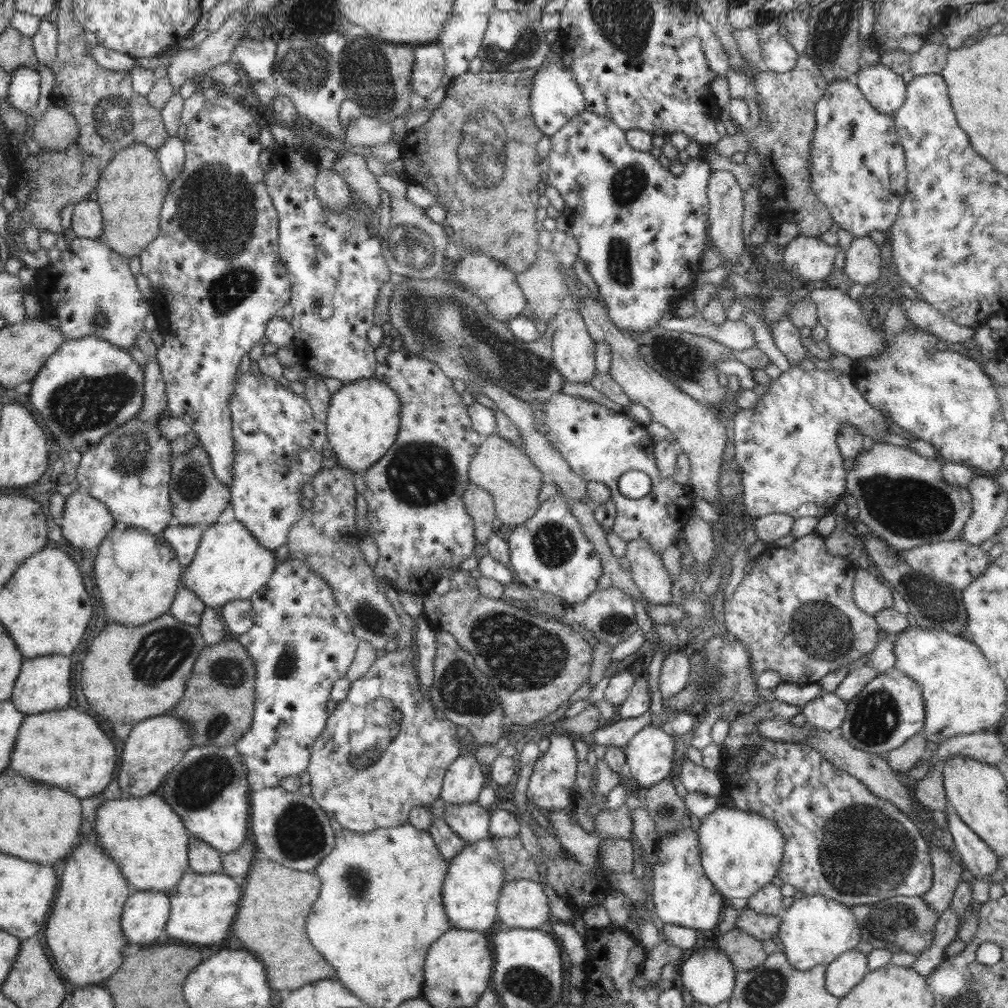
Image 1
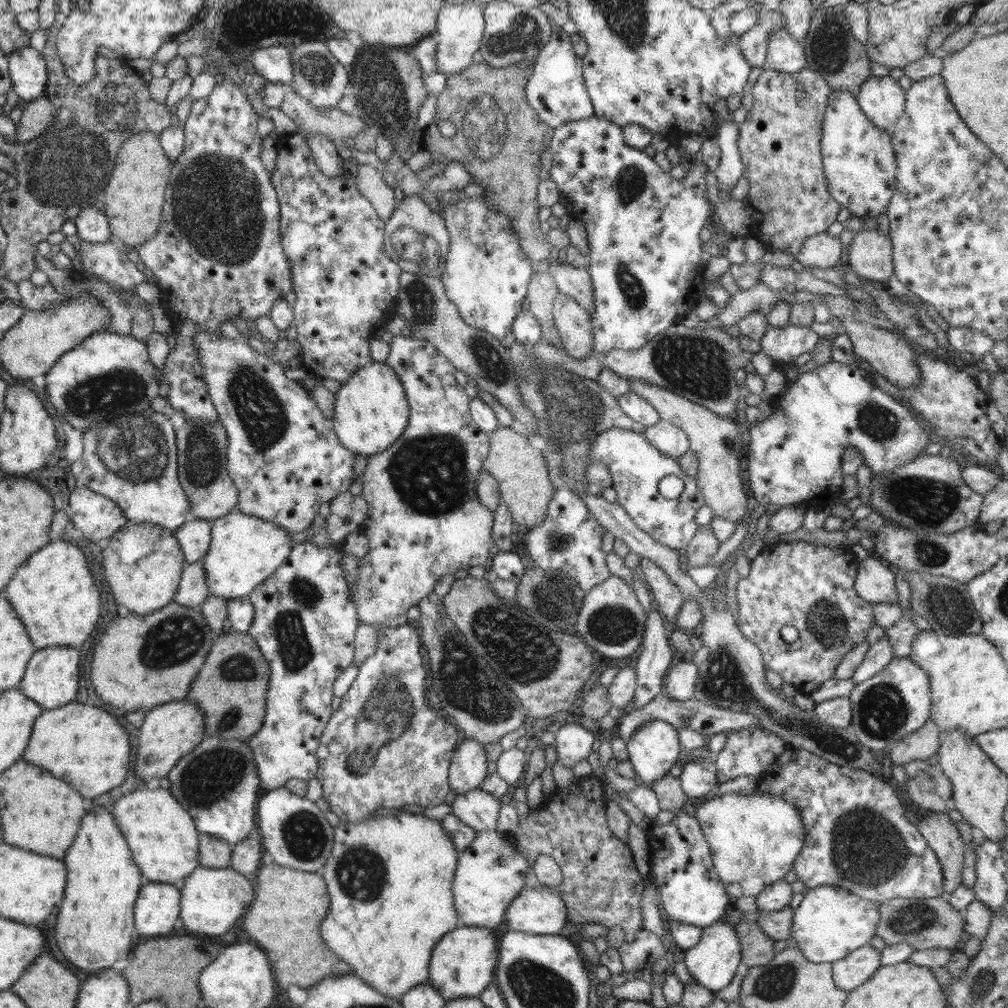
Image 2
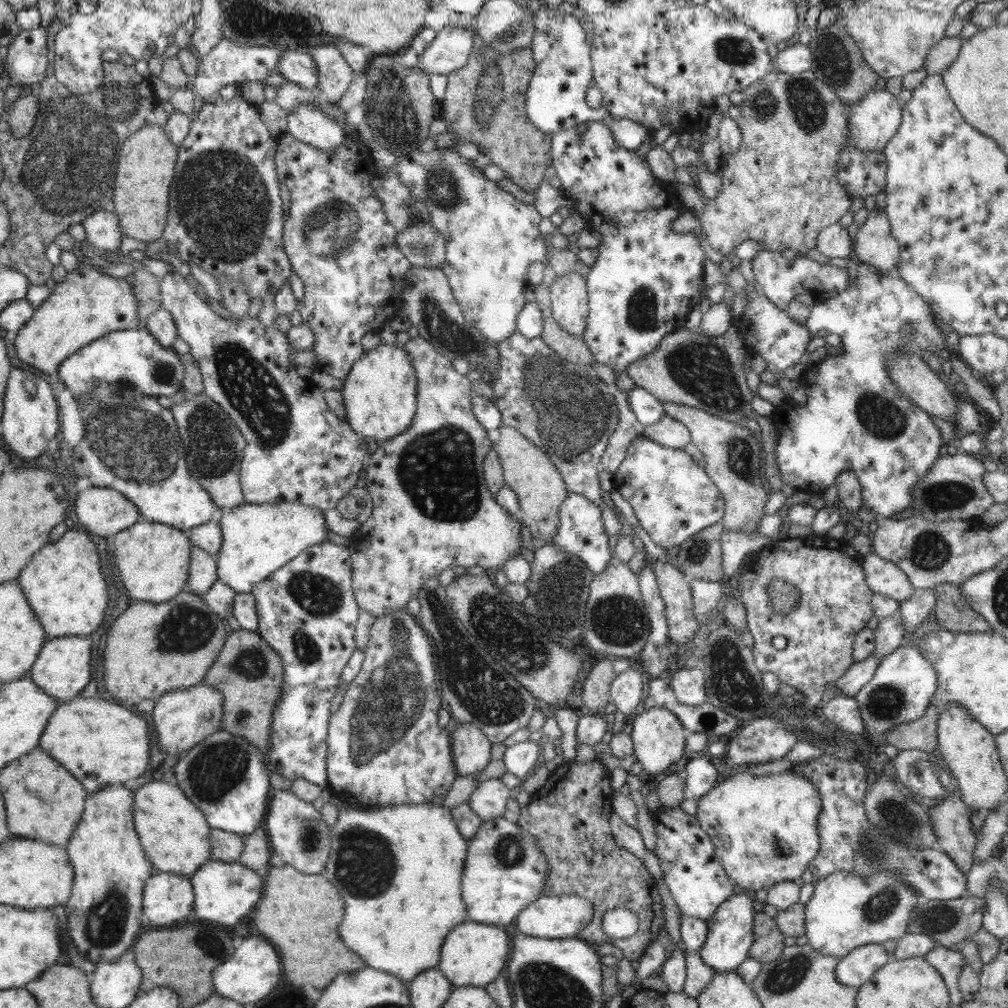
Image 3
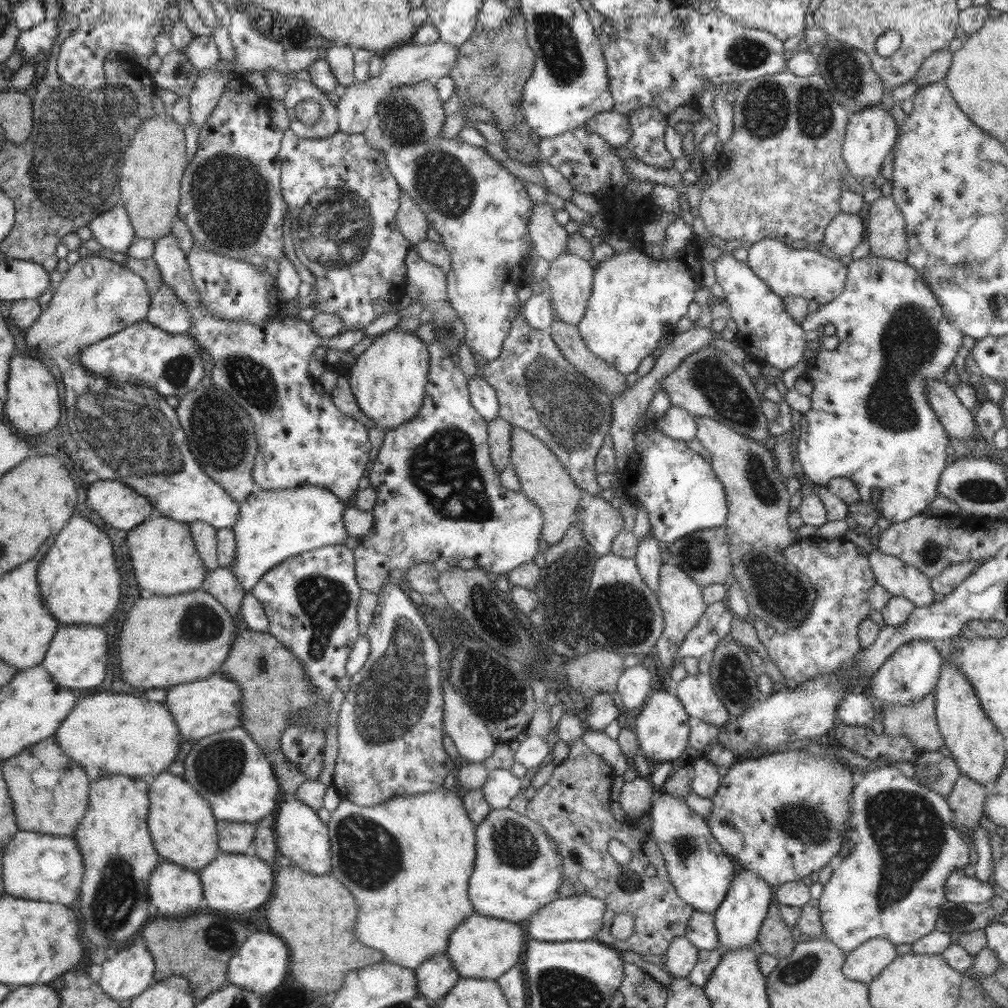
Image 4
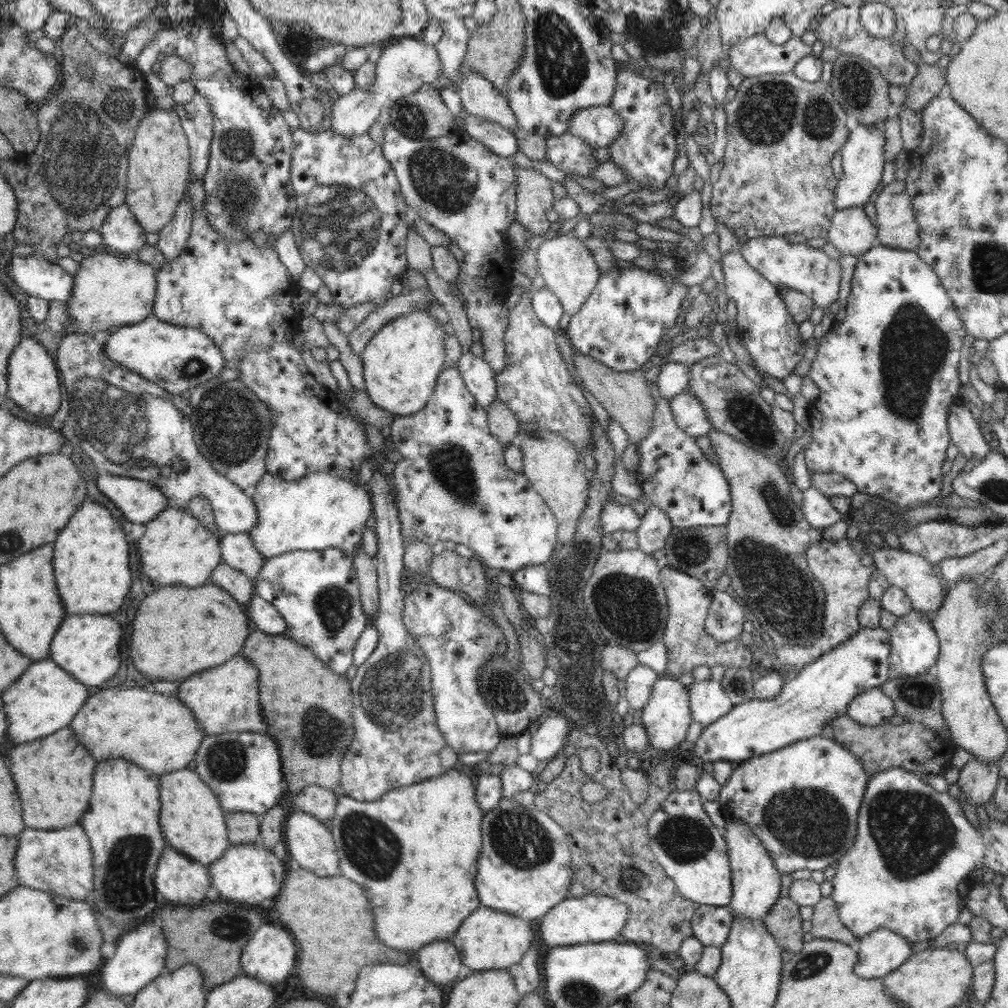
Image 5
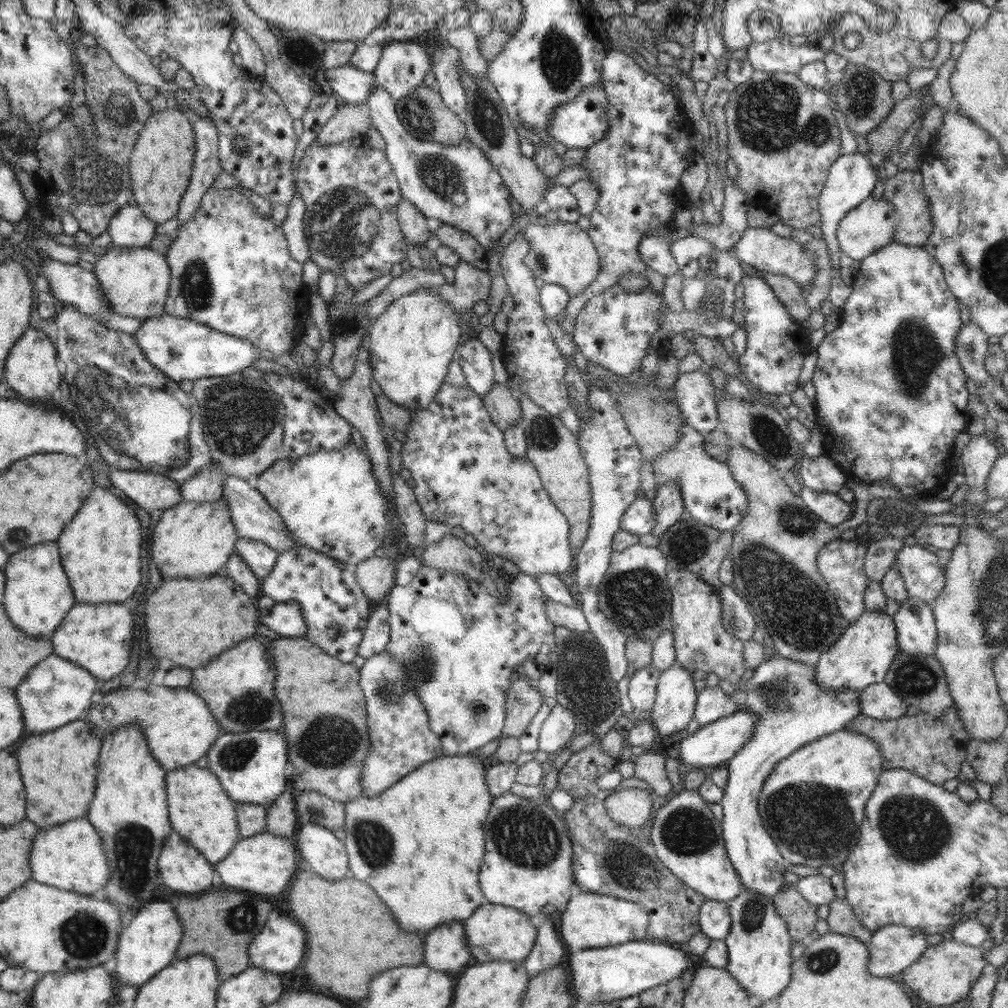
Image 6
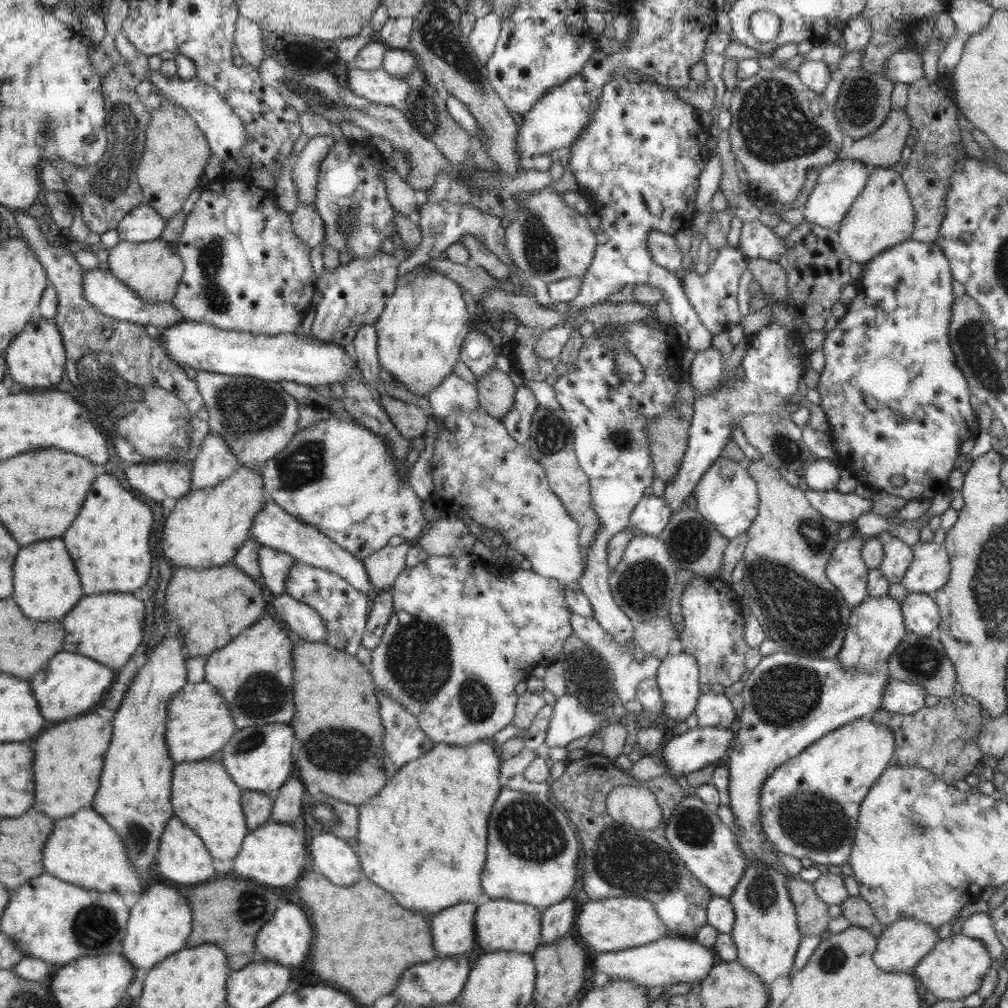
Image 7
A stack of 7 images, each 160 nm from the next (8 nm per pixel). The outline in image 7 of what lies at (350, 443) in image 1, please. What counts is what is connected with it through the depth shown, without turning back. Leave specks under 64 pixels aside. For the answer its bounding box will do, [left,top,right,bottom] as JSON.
[375,265,474,397]

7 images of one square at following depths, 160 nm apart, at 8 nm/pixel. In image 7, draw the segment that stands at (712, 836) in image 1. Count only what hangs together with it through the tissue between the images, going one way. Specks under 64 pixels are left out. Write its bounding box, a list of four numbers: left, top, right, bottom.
[759,717,894,866]

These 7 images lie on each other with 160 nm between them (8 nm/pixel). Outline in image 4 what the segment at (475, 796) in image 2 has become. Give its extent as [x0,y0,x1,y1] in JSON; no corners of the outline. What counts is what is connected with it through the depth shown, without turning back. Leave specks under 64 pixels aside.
[481,768,525,810]

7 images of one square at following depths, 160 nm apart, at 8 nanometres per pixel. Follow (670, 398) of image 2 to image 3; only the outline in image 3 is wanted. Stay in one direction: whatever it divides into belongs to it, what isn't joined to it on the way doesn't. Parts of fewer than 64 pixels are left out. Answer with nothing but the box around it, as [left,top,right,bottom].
[662,402,770,532]

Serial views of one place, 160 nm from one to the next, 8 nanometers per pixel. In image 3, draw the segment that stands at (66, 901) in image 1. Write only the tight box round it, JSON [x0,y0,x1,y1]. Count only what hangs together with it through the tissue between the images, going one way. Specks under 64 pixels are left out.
[64,783,155,963]

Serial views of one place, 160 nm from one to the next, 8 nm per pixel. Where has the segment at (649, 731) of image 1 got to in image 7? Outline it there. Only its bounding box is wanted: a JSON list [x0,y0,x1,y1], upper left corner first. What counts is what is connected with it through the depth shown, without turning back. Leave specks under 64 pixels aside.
[656,651,701,721]

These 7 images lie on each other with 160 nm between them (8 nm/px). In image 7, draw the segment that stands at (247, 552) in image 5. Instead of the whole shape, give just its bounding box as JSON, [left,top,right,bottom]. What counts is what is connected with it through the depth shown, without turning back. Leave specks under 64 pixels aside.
[258,547,295,595]

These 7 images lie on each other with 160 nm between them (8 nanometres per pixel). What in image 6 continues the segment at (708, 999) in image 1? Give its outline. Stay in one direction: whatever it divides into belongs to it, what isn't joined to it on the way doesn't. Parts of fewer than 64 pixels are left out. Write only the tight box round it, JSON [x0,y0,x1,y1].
[721,654,861,897]

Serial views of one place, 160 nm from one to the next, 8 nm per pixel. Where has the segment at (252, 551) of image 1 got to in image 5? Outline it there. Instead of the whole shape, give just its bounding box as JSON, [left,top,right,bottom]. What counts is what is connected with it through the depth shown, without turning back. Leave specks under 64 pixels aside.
[248,470,373,559]

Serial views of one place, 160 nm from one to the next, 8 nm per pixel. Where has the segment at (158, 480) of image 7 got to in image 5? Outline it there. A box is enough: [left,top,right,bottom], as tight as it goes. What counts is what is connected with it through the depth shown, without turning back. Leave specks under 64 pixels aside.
[100,472,170,524]

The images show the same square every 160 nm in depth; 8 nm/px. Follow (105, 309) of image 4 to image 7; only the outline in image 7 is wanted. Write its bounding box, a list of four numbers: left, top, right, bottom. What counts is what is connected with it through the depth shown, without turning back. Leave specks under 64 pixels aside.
[107,239,184,301]

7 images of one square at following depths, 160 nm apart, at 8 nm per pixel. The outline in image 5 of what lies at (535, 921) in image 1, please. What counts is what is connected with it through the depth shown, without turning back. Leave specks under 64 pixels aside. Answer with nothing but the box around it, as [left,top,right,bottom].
[538,893,629,947]

